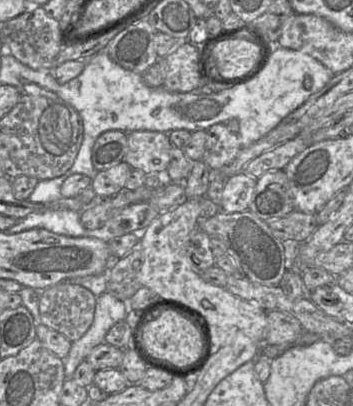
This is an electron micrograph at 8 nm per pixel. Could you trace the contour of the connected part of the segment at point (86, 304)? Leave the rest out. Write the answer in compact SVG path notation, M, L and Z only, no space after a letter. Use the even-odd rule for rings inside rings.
M60 282L39 294L42 323L71 342L80 339L94 320L97 297L78 284Z

